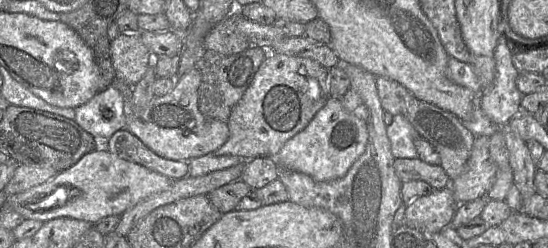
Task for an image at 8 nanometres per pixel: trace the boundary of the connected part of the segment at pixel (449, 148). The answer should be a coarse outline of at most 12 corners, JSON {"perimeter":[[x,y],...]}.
{"perimeter":[[375,77],[384,111],[403,115],[440,156],[450,181],[463,171],[474,135],[452,113]]}

